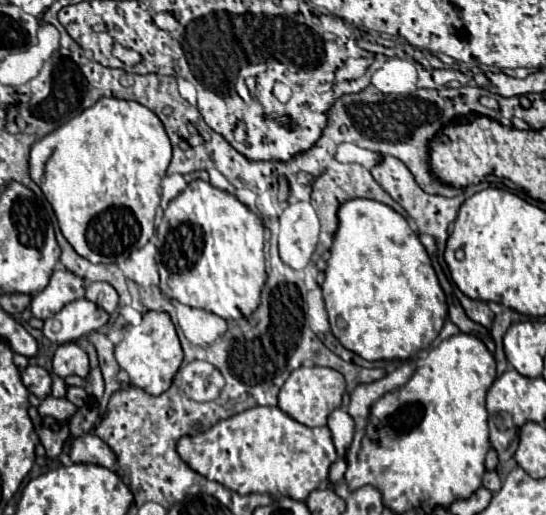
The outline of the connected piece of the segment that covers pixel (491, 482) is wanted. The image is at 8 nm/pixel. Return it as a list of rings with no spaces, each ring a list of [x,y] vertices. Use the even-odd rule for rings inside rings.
[[[496,470],[486,472],[486,474],[484,474],[484,478],[482,478],[482,486],[484,486],[484,488],[488,488],[492,494],[496,494],[496,492],[500,490],[500,486],[502,486],[502,480],[500,480],[498,472],[496,472]]]

